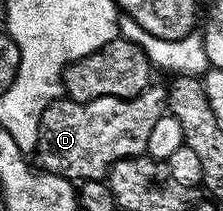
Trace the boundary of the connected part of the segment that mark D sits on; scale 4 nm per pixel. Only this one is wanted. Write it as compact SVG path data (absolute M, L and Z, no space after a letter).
M152 86L132 100L125 98L93 98L93 102L77 102L60 98L44 110L40 119L37 157L38 167L68 178L103 180L107 171L119 160L146 153L149 134L167 108L166 87Z

